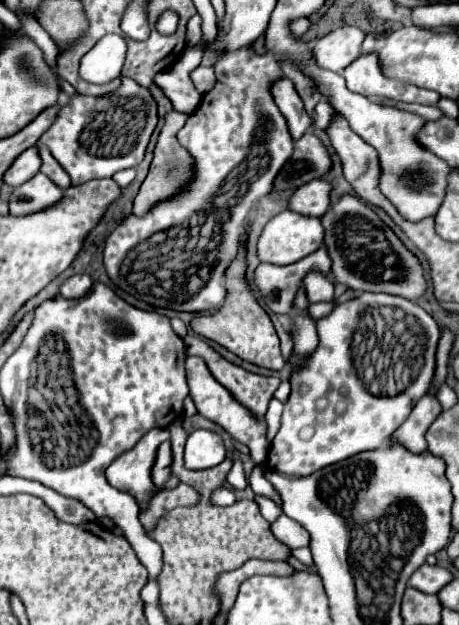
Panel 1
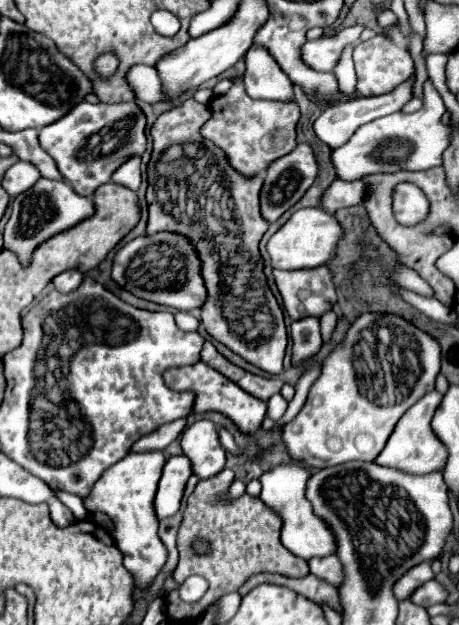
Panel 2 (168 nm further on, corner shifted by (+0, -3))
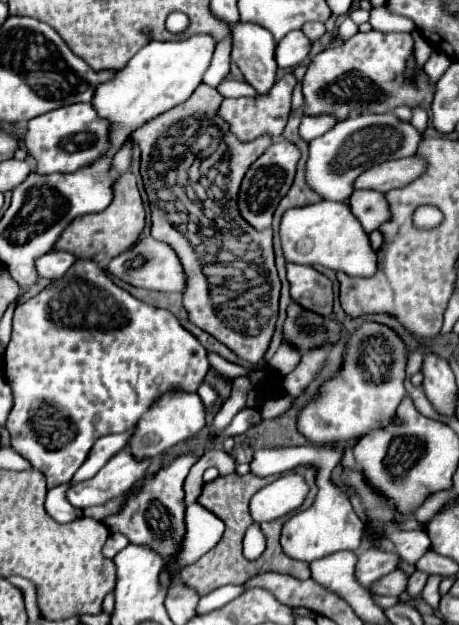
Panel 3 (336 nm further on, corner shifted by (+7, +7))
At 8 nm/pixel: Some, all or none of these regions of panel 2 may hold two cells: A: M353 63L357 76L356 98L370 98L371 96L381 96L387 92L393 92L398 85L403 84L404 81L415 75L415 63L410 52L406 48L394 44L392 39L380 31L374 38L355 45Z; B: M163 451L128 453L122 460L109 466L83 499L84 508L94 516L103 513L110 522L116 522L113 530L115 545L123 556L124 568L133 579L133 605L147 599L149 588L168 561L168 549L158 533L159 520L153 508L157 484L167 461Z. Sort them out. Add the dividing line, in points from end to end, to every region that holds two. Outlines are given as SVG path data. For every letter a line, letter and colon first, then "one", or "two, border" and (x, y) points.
A: one
B: one

